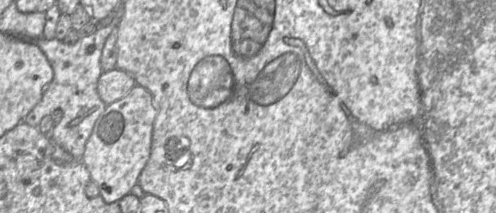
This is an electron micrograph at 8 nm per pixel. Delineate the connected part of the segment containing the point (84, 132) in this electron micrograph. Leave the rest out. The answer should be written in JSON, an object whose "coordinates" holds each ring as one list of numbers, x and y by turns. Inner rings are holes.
{"coordinates":[[117,20,108,26,98,26,94,33,74,44,65,44,56,38,40,38,35,41,53,69,53,78,43,92,41,100,28,113,24,122,38,128,43,117,55,110,61,110,62,117,55,124,51,139,78,160,82,159,85,144,94,124,107,106,98,95,97,82,103,72,100,64,102,49,116,24]]}

